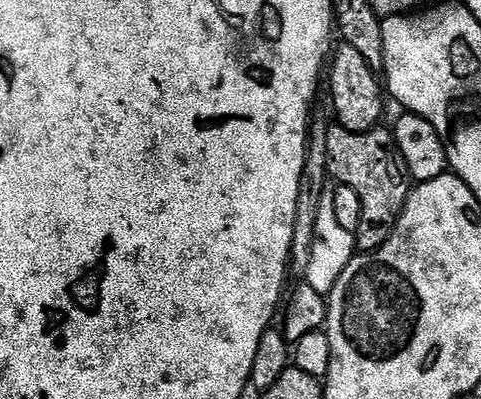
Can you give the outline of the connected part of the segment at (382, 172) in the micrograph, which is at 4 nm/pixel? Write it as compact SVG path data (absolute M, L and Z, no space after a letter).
M337 123L331 124L327 131L327 167L329 176L339 185L352 187L360 199L360 227L356 234L356 245L361 252L373 253L392 235L396 223L406 206L406 200L412 188L410 172L394 142L393 132L389 128L369 129L366 133L348 131Z

